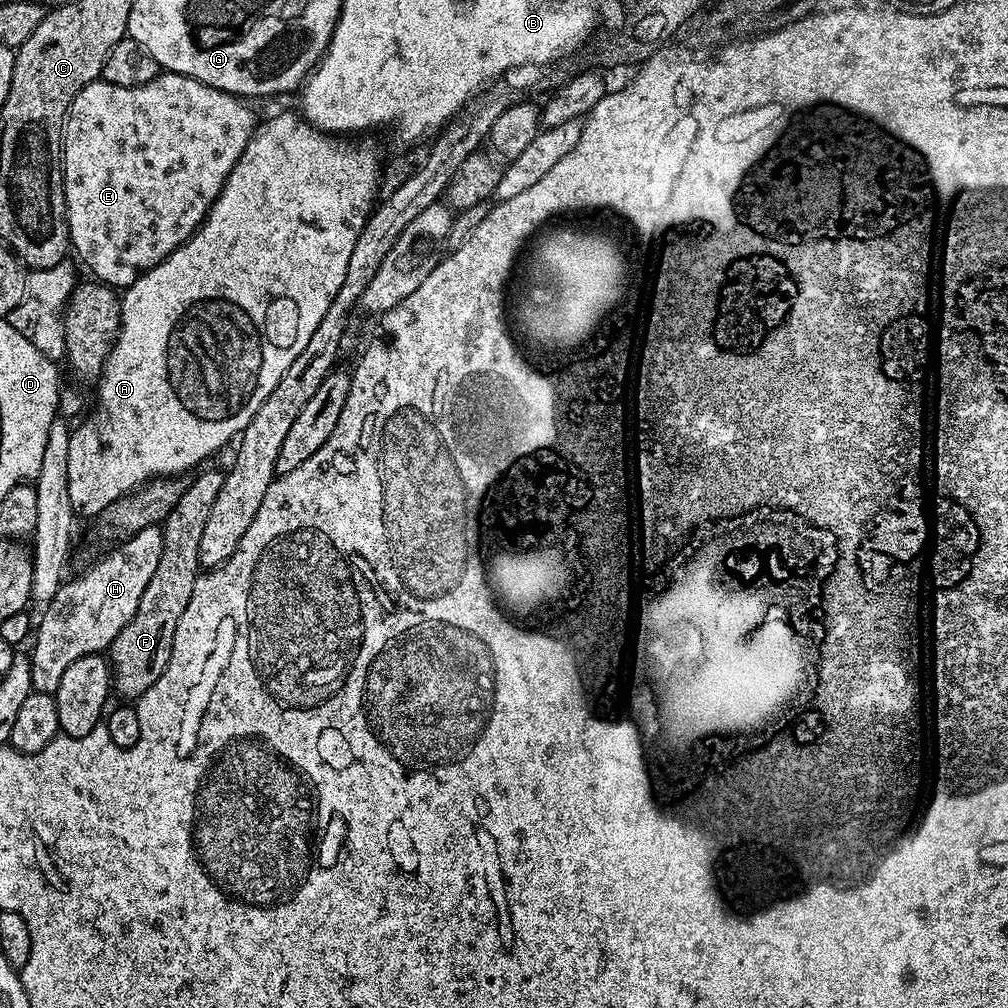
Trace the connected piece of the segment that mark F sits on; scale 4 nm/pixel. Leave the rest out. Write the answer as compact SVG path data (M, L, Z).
M199 472L191 477L192 481L187 481L184 493L178 502L174 502L170 514L164 519L162 558L158 561L158 570L154 570L154 578L150 578L142 593L142 602L138 602L134 618L122 626L118 638L114 638L112 645L106 649L106 659L112 665L115 691L121 692L124 698L139 698L150 690L150 686L159 684L170 662L178 618L182 618L182 610L192 604L194 582L202 576L198 545L202 542L202 533L206 521L210 519L210 509L218 498L218 490L222 490L224 472Z

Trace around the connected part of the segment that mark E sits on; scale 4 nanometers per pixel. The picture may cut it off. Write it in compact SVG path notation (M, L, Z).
M161 71L146 86L114 86L107 84L102 78L86 85L74 98L68 111L68 119L64 121L64 142L62 145L62 163L64 165L64 201L68 211L68 238L74 252L80 255L79 263L93 272L99 283L111 286L116 290L123 290L136 281L143 272L149 272L158 266L178 246L182 246L195 232L200 224L208 217L208 211L219 198L222 186L234 170L238 158L242 158L242 150L250 142L256 130L258 117L247 108L245 101L231 92L224 92L214 86L206 86L189 76L177 72Z

